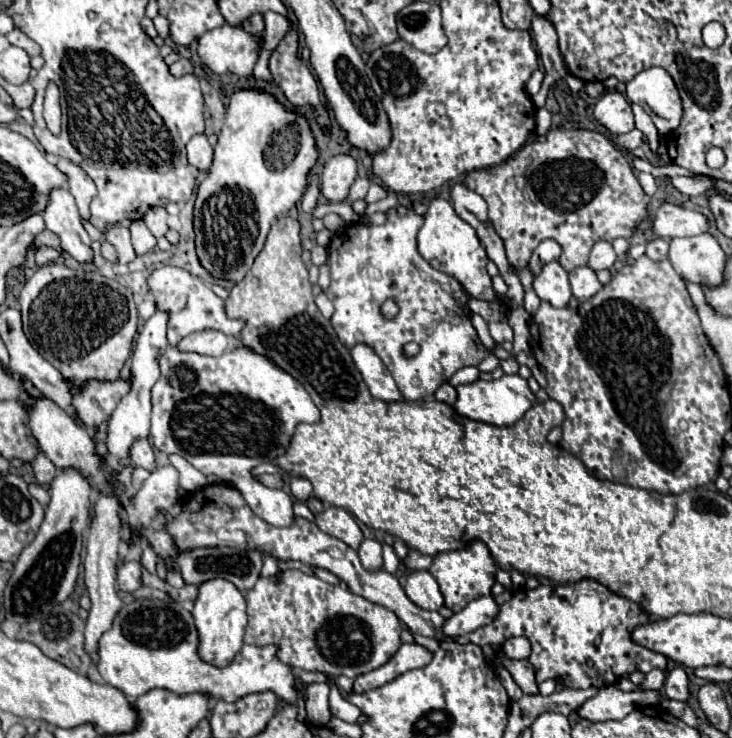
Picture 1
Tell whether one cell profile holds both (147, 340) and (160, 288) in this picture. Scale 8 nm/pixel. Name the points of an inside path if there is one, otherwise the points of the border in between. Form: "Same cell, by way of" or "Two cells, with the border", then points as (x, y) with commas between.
Two cells, with the border (156, 311), (166, 312), (169, 315), (166, 333), (169, 345)

